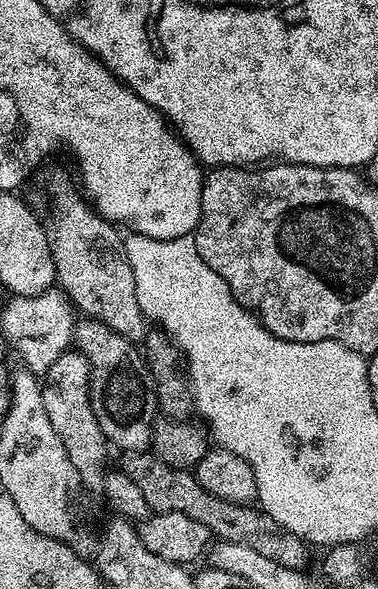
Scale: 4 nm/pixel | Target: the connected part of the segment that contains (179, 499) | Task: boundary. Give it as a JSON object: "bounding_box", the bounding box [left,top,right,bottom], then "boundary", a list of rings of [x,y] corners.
{"bounding_box":[119,451,309,570],"boundary":[[[129,451],[119,461],[119,467],[139,486],[139,491],[147,499],[150,510],[155,513],[178,513],[195,519],[195,523],[203,523],[214,538],[239,543],[243,547],[252,547],[259,555],[267,559],[275,559],[283,563],[283,567],[304,570],[309,561],[309,553],[305,550],[306,542],[291,531],[284,529],[264,509],[253,505],[227,503],[227,499],[219,499],[219,495],[211,495],[211,491],[203,491],[199,487],[196,472],[173,467],[157,460],[149,451]]]}

